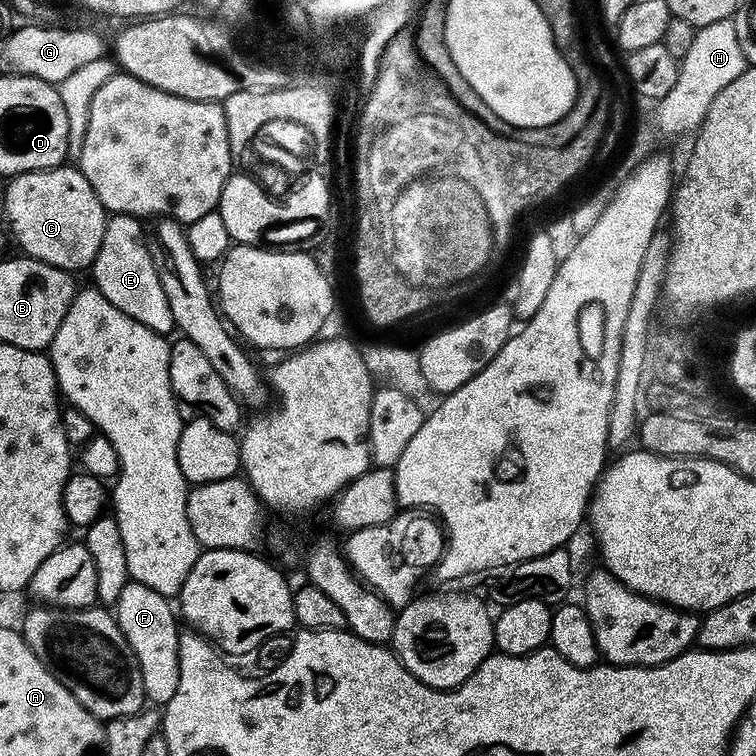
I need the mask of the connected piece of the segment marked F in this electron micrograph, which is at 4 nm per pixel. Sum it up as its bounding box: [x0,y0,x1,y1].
[114,582,181,706]

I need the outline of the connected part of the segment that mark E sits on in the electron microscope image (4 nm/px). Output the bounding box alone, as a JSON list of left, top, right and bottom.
[90,214,174,334]

